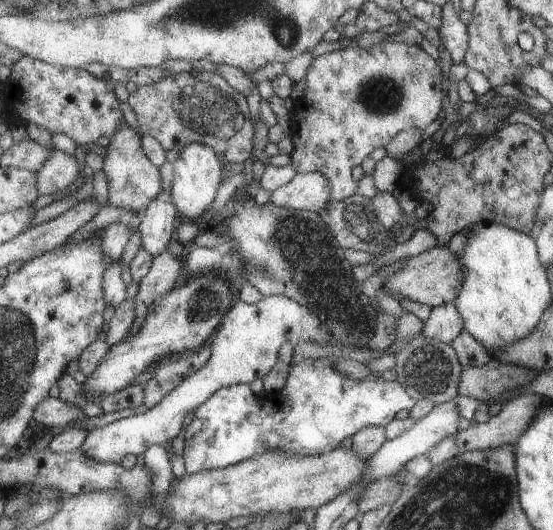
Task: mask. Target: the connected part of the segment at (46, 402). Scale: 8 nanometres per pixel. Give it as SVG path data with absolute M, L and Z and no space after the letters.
M47 397L35 409L34 420L45 427L65 427L66 424L86 417L83 409L77 405L67 403L63 399Z

